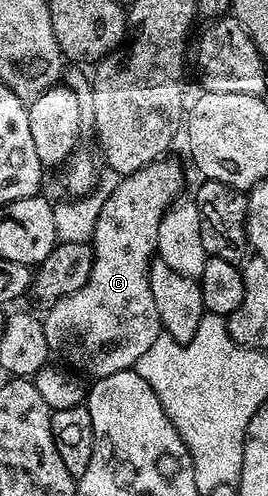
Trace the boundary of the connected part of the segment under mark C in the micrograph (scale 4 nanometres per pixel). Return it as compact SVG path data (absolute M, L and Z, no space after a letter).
M161 159L134 171L128 177L120 177L116 188L105 200L98 215L90 240L92 254L96 256L90 267L90 279L74 295L66 295L66 299L58 299L43 314L42 320L46 331L46 343L53 354L56 353L64 361L69 361L73 370L81 369L89 373L89 378L95 379L114 375L123 369L135 366L146 351L158 339L162 332L158 311L154 303L154 295L150 295L150 279L148 269L157 256L156 240L158 227L164 214L172 208L174 202L181 196L180 188L184 185L184 169L176 161Z

